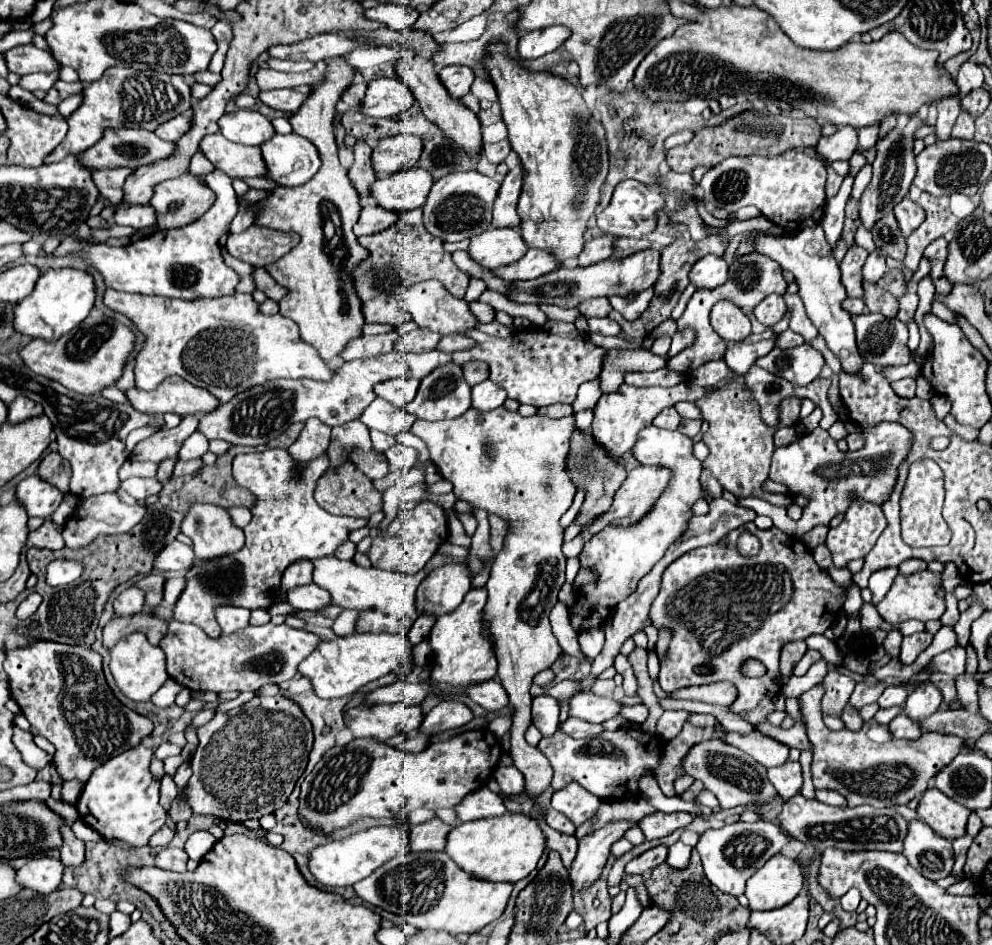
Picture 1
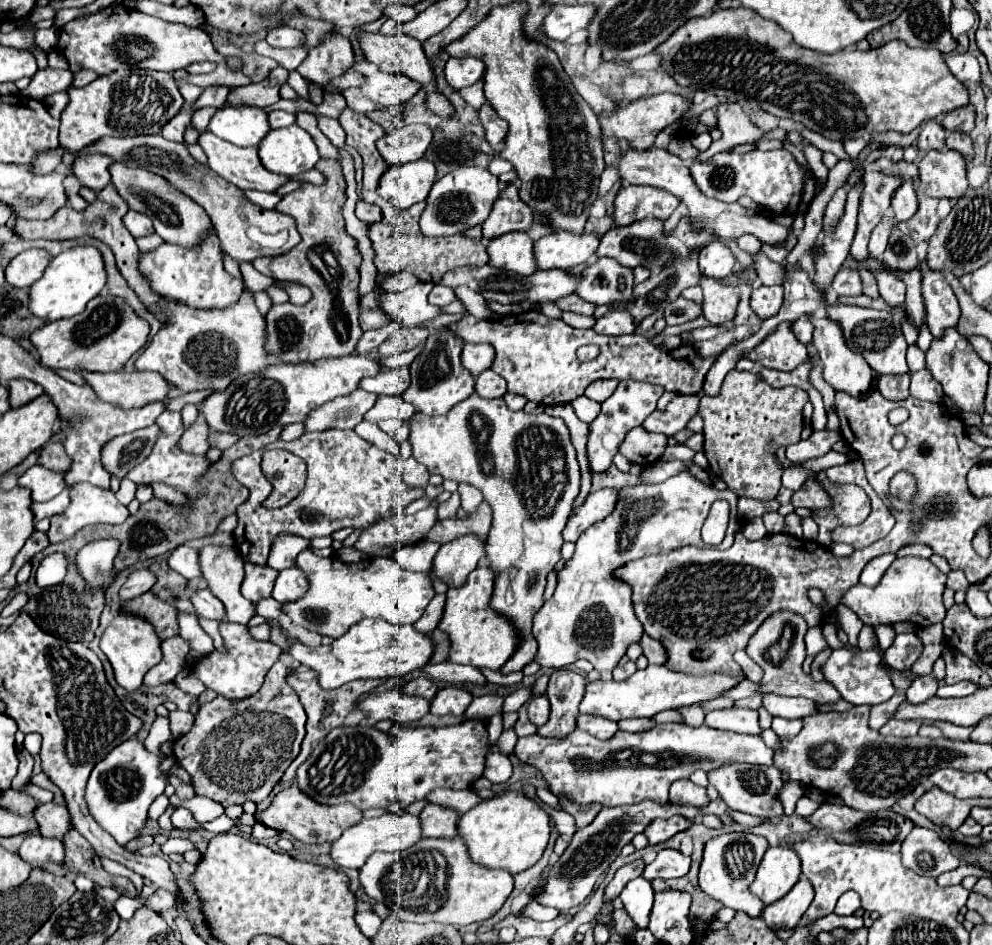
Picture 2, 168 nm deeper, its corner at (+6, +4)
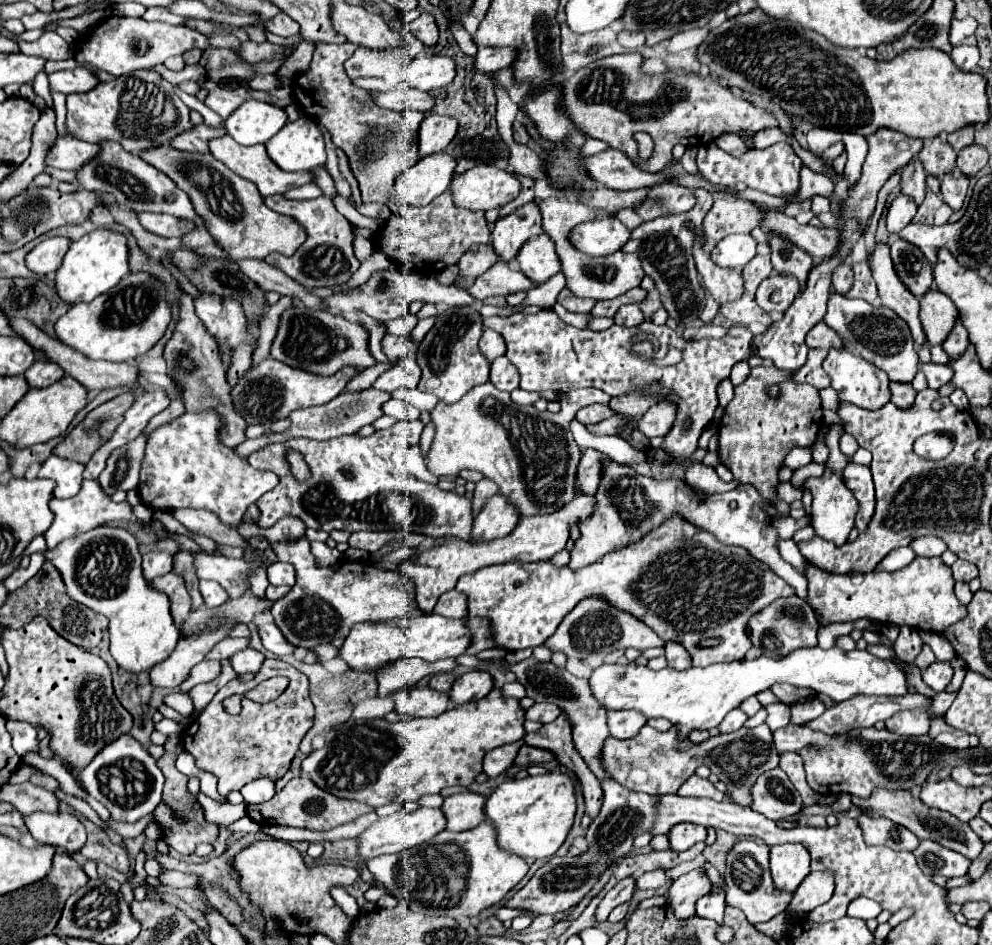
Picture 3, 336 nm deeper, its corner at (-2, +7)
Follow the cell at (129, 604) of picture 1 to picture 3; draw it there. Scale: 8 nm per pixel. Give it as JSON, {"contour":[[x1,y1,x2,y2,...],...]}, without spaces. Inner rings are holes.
{"contour":[[154,550,154,552,146,552,144,554,144,578,148,582,152,582,158,576,164,576,172,570,172,554,162,552,162,550]]}

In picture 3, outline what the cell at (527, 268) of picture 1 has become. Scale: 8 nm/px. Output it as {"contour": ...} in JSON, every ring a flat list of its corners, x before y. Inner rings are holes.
{"contour":[[618,218,584,222,572,230,572,244,592,256,608,256,618,252,630,238,630,230]]}

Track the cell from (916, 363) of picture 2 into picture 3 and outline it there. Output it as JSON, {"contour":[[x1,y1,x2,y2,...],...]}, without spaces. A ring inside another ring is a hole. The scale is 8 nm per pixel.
{"contour":[[934,362,922,364,922,372,926,374,928,388,932,388,932,390,938,390,946,382,950,382,952,376,954,376,954,372,948,366,940,366,940,364,934,364]]}

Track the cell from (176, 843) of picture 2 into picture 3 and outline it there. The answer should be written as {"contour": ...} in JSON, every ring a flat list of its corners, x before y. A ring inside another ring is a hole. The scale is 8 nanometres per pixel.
{"contour":[[163,869,159,880,162,885,172,888,201,887,200,878,197,874,186,874,176,870]]}

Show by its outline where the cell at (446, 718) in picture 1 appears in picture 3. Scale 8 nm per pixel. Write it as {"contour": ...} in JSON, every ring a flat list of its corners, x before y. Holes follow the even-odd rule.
{"contour":[[474,670,462,674,452,690,450,690,450,700,452,704,466,704,484,698,490,690,494,688,494,680,486,670]]}

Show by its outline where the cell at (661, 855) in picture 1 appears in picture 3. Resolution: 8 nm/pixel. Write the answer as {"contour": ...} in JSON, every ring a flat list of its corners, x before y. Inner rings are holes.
{"contour":[[624,878,624,880,620,880,620,882,602,898,602,902,598,904,598,908,596,908,596,924,606,922,608,914,610,914,616,906,620,906,622,902,626,902,626,900,632,898,632,892,634,892,634,878]]}

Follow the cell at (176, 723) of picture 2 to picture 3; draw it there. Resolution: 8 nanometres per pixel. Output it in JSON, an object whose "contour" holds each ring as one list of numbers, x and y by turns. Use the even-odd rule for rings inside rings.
{"contour":[[178,692,178,694,168,694,164,698,164,704,174,708,176,712,180,712,182,716,192,716,194,714,194,706,192,706,192,700,190,700,190,694,188,692]]}

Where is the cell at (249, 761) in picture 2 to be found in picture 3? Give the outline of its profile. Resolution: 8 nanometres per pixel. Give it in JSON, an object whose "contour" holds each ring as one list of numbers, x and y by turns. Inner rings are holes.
{"contour":[[264,660,260,672,252,680,242,682,234,678,214,694,202,714,192,720,186,730,186,736,182,732,182,746,194,756,194,762,200,770,212,772,218,778,218,792,220,796,226,796,228,792,240,790,244,784,262,776,272,780,282,778,298,752,300,740,312,728,312,718,314,704,308,696,308,678,282,660],[262,676,286,676,290,684,276,700,268,704,258,704,248,700,244,694,258,686,262,682],[232,694,242,696,242,710,238,716,230,716,222,704]]}

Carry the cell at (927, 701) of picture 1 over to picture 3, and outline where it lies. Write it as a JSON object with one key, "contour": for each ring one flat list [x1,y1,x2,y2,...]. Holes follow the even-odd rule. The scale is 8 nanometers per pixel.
{"contour":[[936,660,934,664,930,664,924,672,922,672,922,678,924,682,934,690,934,692,944,692,944,688,950,684,952,680,952,664,950,662,940,662]]}

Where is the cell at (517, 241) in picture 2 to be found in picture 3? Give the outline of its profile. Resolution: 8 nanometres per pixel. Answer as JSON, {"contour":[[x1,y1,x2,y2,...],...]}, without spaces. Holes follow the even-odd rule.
{"contour":[[540,234,532,238,532,242,526,242,520,254,516,256,516,262,518,262,518,268,534,284,542,284,550,280,554,274,562,272,560,258,554,250,554,242,546,234]]}

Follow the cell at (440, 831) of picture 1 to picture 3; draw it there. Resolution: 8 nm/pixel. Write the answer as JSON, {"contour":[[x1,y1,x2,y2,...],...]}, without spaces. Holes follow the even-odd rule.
{"contour":[[462,792,446,798,442,810,448,818,448,830,464,832,482,824,486,820,484,804,486,804,486,796,476,792]]}

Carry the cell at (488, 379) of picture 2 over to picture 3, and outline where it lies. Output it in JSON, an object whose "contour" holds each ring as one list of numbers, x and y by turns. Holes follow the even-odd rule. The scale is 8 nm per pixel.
{"contour":[[500,356,492,362,492,370,490,370,490,382,498,388,498,390,506,390,512,392,518,388,518,370,516,366,506,358]]}

